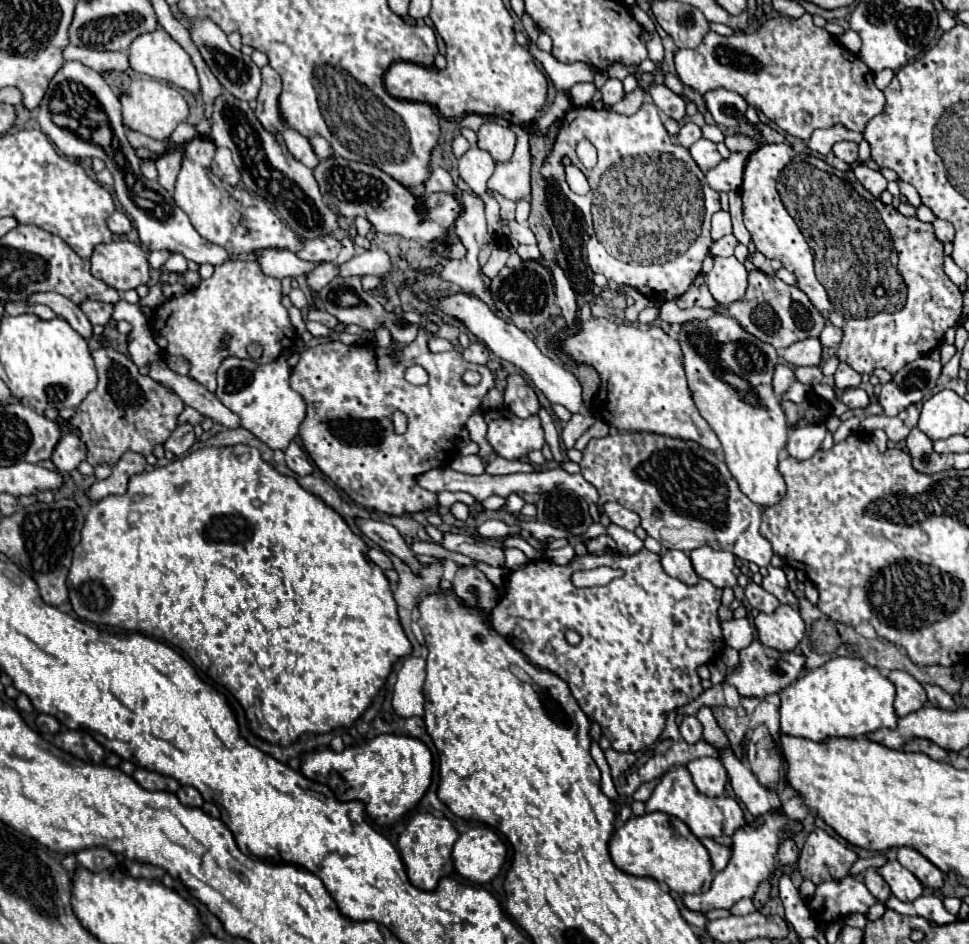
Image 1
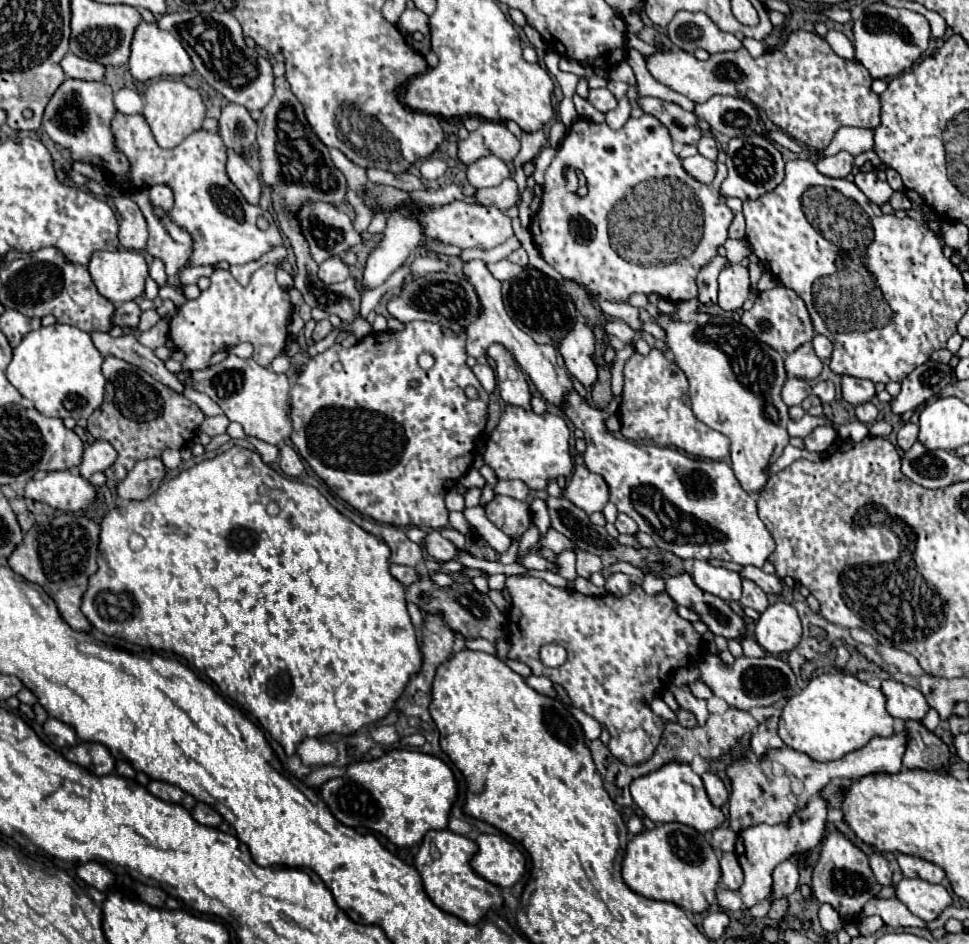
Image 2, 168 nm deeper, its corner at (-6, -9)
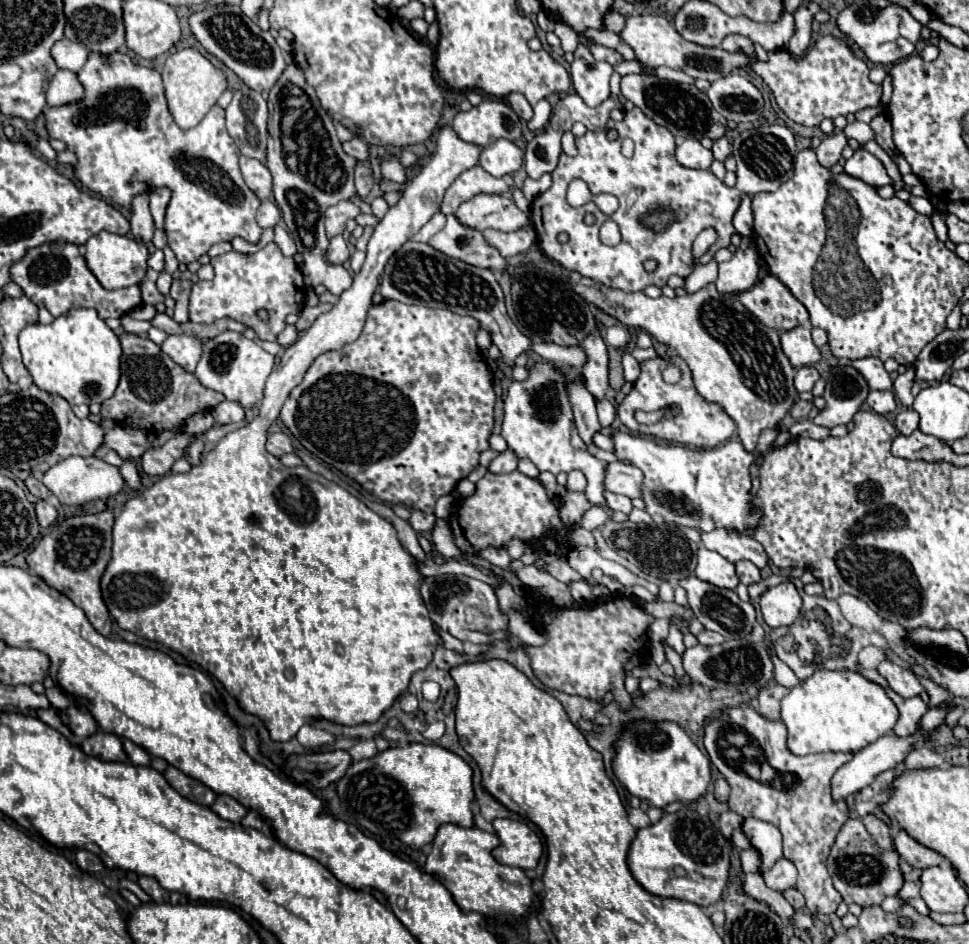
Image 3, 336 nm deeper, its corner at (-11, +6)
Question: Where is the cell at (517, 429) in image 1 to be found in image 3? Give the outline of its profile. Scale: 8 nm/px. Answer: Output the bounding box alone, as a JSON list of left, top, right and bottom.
[502,362,614,516]

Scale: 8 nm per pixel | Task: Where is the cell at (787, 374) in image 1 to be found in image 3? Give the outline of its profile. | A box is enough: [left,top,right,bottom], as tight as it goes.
[794,366,820,392]

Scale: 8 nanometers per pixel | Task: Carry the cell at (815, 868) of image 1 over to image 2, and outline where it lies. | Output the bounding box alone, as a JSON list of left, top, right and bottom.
[811,831,881,917]

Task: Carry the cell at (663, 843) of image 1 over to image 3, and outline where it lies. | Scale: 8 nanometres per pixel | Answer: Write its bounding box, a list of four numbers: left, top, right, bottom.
[628,808,730,908]

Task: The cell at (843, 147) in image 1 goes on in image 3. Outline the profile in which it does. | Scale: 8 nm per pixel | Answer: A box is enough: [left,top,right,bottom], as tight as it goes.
[814,130,848,168]

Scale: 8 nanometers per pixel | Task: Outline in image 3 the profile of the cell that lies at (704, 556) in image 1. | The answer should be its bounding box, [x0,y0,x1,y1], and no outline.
[696,548,740,590]

